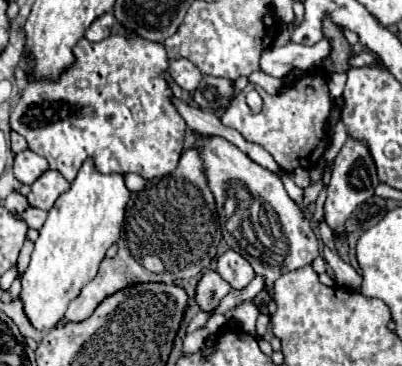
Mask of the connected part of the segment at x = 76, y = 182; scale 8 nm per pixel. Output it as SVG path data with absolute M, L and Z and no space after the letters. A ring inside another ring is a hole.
M85 159L83 167L79 169L77 177L71 181L69 191L59 195L55 201L53 209L49 211L49 217L45 225L39 229L39 237L35 241L33 253L31 253L31 263L23 275L23 289L21 289L21 301L25 305L25 313L31 321L31 325L39 331L49 331L57 325L57 321L63 317L67 305L79 295L81 287L87 285L99 271L99 263L105 257L105 251L119 241L121 237L121 227L123 227L123 217L125 217L125 207L131 199L131 191L125 187L123 175L103 175L95 169L93 159Z

